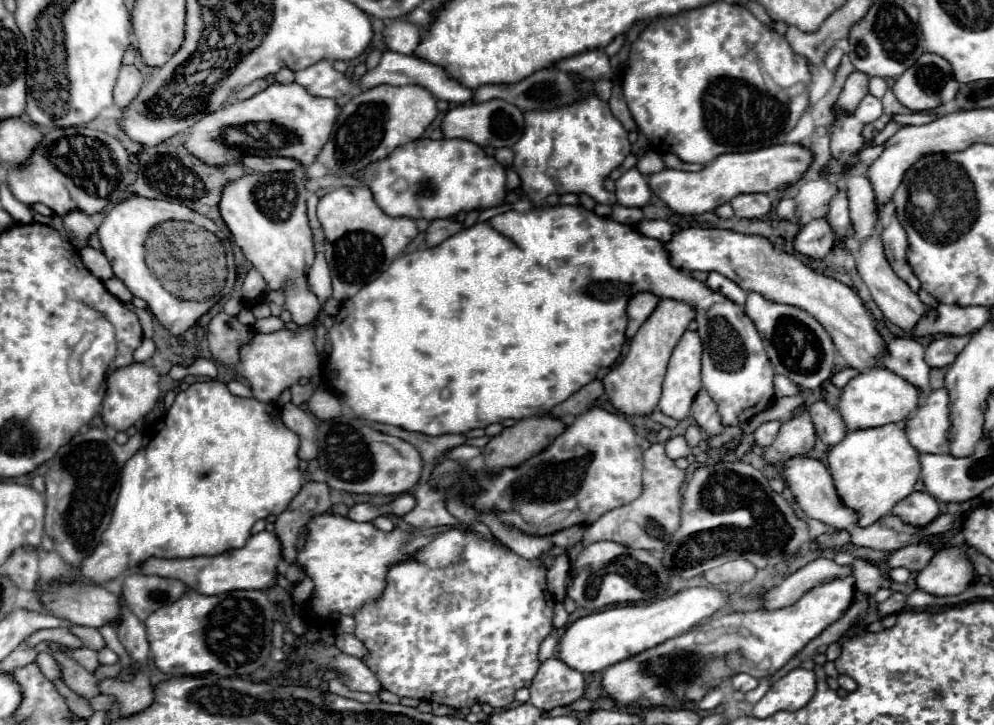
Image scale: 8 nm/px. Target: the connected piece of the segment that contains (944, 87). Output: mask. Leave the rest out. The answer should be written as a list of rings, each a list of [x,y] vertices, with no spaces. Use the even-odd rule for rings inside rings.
[[[923,53],[917,59],[917,65],[909,67],[893,85],[893,93],[897,101],[901,101],[901,105],[905,105],[911,111],[929,111],[943,103],[949,103],[955,99],[957,91],[959,91],[959,83],[953,77],[953,69],[949,61],[945,61],[935,53]]]

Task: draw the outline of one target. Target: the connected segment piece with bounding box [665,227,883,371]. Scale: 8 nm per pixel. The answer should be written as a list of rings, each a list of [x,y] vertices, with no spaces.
[[[689,227],[681,233],[675,233],[673,239],[665,243],[665,247],[671,255],[671,263],[679,269],[717,271],[737,283],[741,289],[755,291],[767,301],[805,309],[825,327],[849,367],[865,371],[877,365],[875,357],[879,351],[883,351],[883,337],[877,333],[875,321],[867,313],[859,295],[845,283],[813,271],[795,255],[777,251],[769,239],[735,233],[729,229]]]

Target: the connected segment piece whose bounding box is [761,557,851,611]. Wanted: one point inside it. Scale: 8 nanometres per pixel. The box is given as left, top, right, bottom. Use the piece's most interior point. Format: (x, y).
(821, 570)

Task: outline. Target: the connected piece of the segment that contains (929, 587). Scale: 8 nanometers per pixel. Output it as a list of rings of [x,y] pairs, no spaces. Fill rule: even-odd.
[[[965,543],[939,549],[931,563],[917,575],[921,591],[931,595],[961,595],[975,579],[975,567],[967,557]]]

